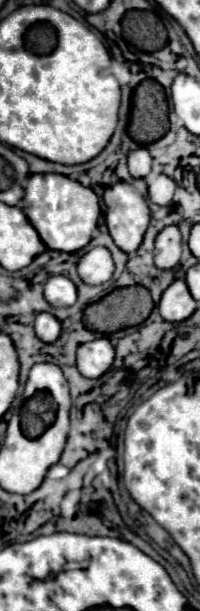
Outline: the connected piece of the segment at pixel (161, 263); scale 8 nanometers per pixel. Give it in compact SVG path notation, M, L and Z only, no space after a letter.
M174 225L162 229L162 233L156 237L154 247L154 263L158 269L174 269L182 255L182 235Z

